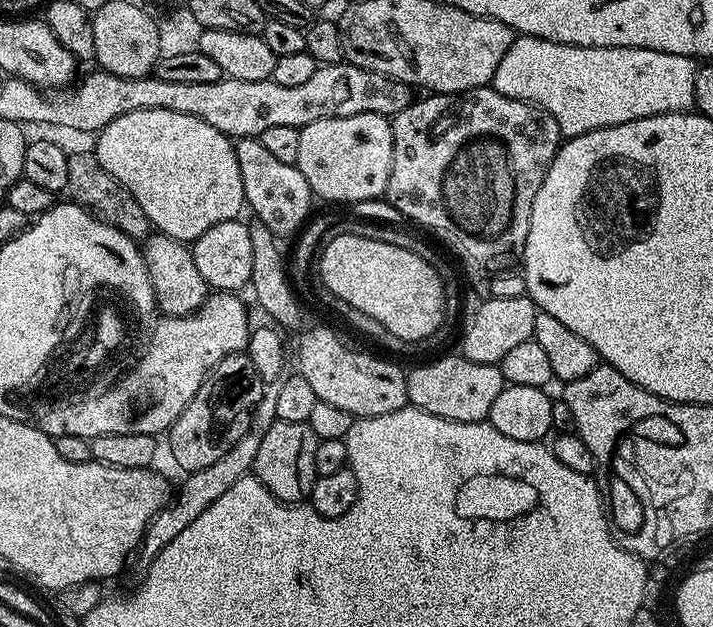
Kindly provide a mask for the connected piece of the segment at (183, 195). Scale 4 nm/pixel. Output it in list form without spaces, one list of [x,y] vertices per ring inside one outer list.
[[[161,108],[134,110],[130,114],[122,114],[122,118],[114,118],[114,122],[100,129],[95,140],[97,162],[134,196],[157,233],[173,236],[175,240],[194,242],[206,234],[210,226],[237,219],[240,211],[245,211],[242,174],[238,170],[233,141],[214,130],[214,126],[206,126],[206,122],[190,114],[178,114],[174,110]]]

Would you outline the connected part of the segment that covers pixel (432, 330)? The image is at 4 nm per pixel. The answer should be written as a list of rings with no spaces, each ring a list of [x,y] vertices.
[[[342,234],[322,250],[318,275],[326,289],[350,302],[354,310],[370,314],[398,338],[421,341],[434,335],[445,323],[444,283],[426,261],[389,242]]]

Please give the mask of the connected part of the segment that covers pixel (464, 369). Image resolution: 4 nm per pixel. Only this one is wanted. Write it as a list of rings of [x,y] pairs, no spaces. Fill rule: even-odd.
[[[463,354],[437,355],[407,373],[408,404],[454,422],[484,422],[498,394],[506,387],[499,364],[470,362]]]

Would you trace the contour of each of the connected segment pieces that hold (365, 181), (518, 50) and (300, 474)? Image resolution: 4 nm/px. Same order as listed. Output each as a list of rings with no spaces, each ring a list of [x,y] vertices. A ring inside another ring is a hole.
[[[354,114],[346,118],[322,118],[300,129],[296,167],[310,182],[313,197],[356,204],[359,200],[383,197],[394,162],[392,121],[378,114]]]
[[[517,35],[502,62],[498,62],[498,70],[494,70],[490,87],[506,98],[525,100],[527,104],[536,104],[546,110],[554,122],[558,122],[561,137],[567,138],[638,118],[689,111],[696,102],[697,71],[697,61],[682,54],[666,54],[662,50],[645,48],[587,48],[559,44],[537,36]]]
[[[277,419],[271,423],[267,430],[261,433],[253,475],[275,495],[276,500],[303,503],[311,495],[317,478],[314,457],[319,440],[307,423]]]

